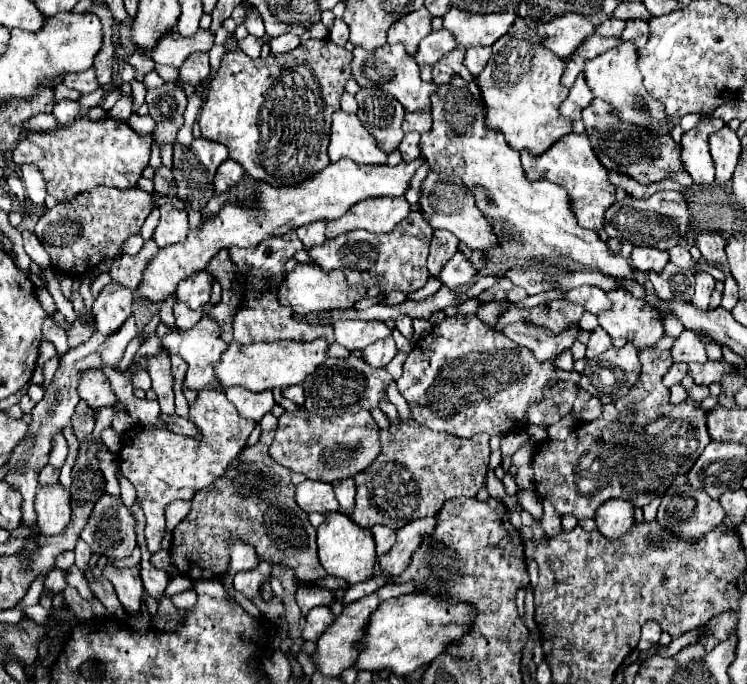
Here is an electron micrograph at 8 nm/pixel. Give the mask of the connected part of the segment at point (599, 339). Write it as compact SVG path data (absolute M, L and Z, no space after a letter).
M598 327L598 329L592 331L590 341L588 341L586 347L588 347L588 349L586 349L586 357L588 357L588 359L594 359L594 357L598 357L600 353L604 353L606 349L612 347L612 339L610 339L610 335L608 335L606 331L602 331L602 329Z

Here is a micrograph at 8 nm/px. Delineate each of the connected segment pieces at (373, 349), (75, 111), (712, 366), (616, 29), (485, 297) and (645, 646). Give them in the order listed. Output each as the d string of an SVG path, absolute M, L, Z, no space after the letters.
M386 337L386 339L380 339L372 345L368 345L364 351L362 351L362 357L366 363L370 363L370 367L384 367L388 365L394 355L396 355L396 343L394 343L394 337Z
M62 99L62 101L56 103L52 113L54 113L54 117L58 119L60 125L70 125L80 115L80 103L72 101L72 99Z
M708 361L704 364L689 363L688 366L688 374L694 379L694 383L698 385L709 386L711 383L720 381L722 375L724 375L724 365L722 363Z
M608 19L608 21L602 23L600 29L596 29L596 33L604 35L604 37L612 37L612 35L620 37L622 31L624 31L624 25L626 25L624 19Z
M498 277L498 281L496 281L490 289L486 289L484 293L480 293L478 299L480 299L480 303L488 303L488 301L504 301L506 295L508 295L508 291L510 291L512 287L514 287L514 283L512 283L510 279Z
M644 623L642 627L642 637L638 641L638 651L648 651L652 649L654 645L658 645L658 639L660 639L660 625L658 623Z

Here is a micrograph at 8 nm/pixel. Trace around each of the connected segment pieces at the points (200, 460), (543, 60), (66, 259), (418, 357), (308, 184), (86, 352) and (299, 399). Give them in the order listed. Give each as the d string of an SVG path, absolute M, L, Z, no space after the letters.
M203 389L198 392L196 403L189 403L189 408L190 413L188 419L204 435L202 441L194 441L192 437L182 437L182 435L176 435L176 433L172 433L168 429L158 429L158 427L132 427L132 429L128 429L122 435L122 451L120 451L120 457L118 457L118 467L120 467L120 473L136 489L138 503L140 503L144 515L146 515L146 545L148 545L148 551L152 555L160 551L160 543L162 543L162 537L164 537L164 525L166 525L164 511L166 511L168 503L172 503L176 499L190 501L200 489L208 487L218 477L222 477L226 473L226 469L230 467L230 463L244 449L248 435L256 427L254 421L244 419L238 413L236 407L232 407L232 403L226 399L226 393L224 391L206 391L206 389Z
M516 15L508 33L502 35L502 39L498 39L492 45L492 55L490 55L484 71L476 79L478 87L484 95L484 103L488 107L488 127L496 127L498 131L502 131L504 137L508 139L508 143L512 143L512 147L516 147L516 151L530 149L534 155L544 153L560 137L572 133L572 121L562 117L558 111L560 103L568 97L568 87L564 87L560 81L564 67L566 67L566 61L560 59L558 55L554 55L548 47L544 47L538 31L528 27L528 23Z
M96 187L92 191L76 195L72 201L58 203L54 209L46 211L36 223L34 233L48 251L54 269L80 275L84 273L84 269L92 269L100 261L114 257L120 251L124 239L140 231L152 207L152 193L146 193L140 187Z
M448 317L436 325L408 355L404 373L396 381L398 391L408 401L412 417L438 433L450 433L456 437L472 437L476 433L506 435L514 429L528 427L526 409L544 399L544 391L558 383L558 367L552 361L538 361L526 347L518 347L512 339L498 329L482 323L478 317Z
M422 157L406 163L400 161L396 167L390 165L358 165L352 159L340 159L336 163L330 163L324 171L316 173L312 179L306 179L304 183L296 183L290 187L272 187L268 183L260 183L260 203L256 207L226 203L220 213L204 221L204 227L200 233L188 233L188 239L184 243L168 245L160 249L160 253L150 261L150 265L144 271L144 279L138 287L140 295L150 301L164 301L168 295L176 291L178 281L204 271L208 261L218 253L222 247L252 247L260 243L262 239L270 235L284 235L290 229L296 229L300 225L318 221L318 219L338 219L344 215L354 203L372 199L372 197L400 197L410 187L410 179L414 177L416 169L424 163Z
M128 317L126 323L114 331L112 335L102 335L102 333L94 333L86 343L74 347L74 349L68 349L64 355L60 355L60 367L52 379L52 383L48 385L44 397L40 403L34 405L30 417L30 425L28 425L28 433L26 437L10 451L10 457L8 457L8 463L4 465L8 471L6 471L6 477L4 481L14 487L16 491L20 491L22 495L22 525L24 527L34 527L36 525L36 511L34 511L34 499L36 499L36 491L40 489L40 483L38 483L38 473L40 469L44 469L44 465L48 465L48 457L50 457L50 451L52 451L52 439L56 433L60 433L68 423L70 423L70 417L74 413L74 407L78 405L80 397L78 397L78 383L80 383L80 373L84 369L102 369L102 367L118 367L124 351L126 351L126 345L138 335L138 327L136 327L136 321L134 317Z
M296 385L296 387L286 387L286 389L282 389L282 395L286 397L286 399L292 399L296 405L304 405L304 391L302 391L302 387L300 385Z

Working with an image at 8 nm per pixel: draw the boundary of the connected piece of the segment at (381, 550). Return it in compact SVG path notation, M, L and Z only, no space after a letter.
M376 525L370 531L372 531L374 541L376 541L376 553L378 555L388 553L396 541L396 531L392 531L390 527L384 527L384 525Z

